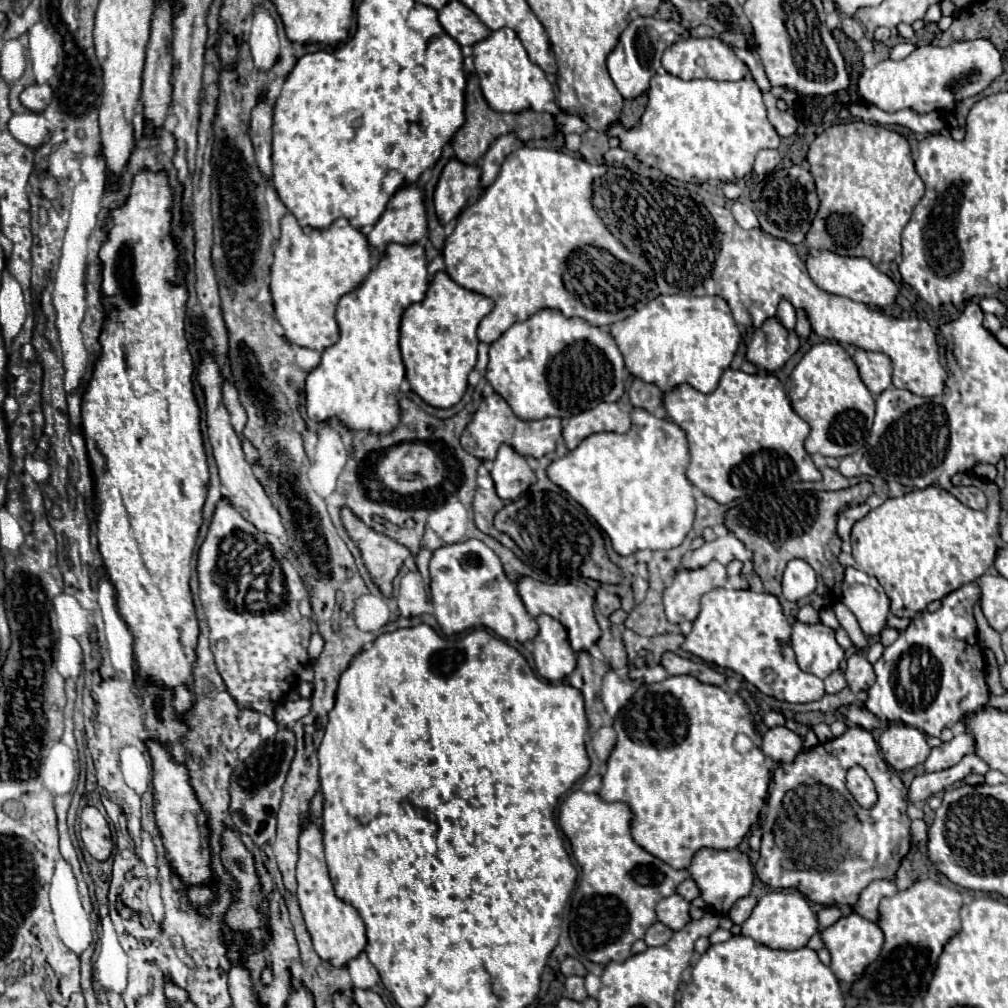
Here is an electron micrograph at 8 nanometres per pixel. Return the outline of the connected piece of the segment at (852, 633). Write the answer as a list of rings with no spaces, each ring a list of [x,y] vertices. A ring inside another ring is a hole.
[[[837,602],[837,604],[833,606],[833,612],[835,612],[839,624],[847,630],[849,638],[853,640],[853,644],[855,644],[857,648],[865,648],[865,646],[867,646],[867,636],[863,636],[863,632],[861,632],[861,628],[859,628],[853,612],[851,612],[843,602]]]

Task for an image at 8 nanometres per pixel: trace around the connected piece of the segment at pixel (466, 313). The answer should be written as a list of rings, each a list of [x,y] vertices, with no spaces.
[[[437,272],[425,298],[405,310],[399,338],[405,376],[411,390],[429,406],[451,408],[463,398],[467,390],[467,376],[477,364],[477,326],[491,310],[491,298],[461,288],[445,272]]]

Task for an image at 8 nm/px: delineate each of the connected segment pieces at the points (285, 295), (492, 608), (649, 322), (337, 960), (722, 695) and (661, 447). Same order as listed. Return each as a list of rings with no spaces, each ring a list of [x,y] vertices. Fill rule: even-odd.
[[[287,214],[281,220],[281,238],[275,246],[275,260],[271,266],[271,292],[273,292],[273,304],[275,304],[275,318],[285,330],[285,338],[291,344],[311,348],[317,352],[323,352],[331,344],[339,340],[339,326],[335,320],[335,308],[343,294],[357,288],[367,274],[373,268],[373,256],[371,246],[367,242],[367,236],[353,228],[347,218],[335,220],[329,228],[315,230],[315,228],[301,228],[293,214]]]
[[[465,540],[437,548],[429,562],[431,604],[443,634],[453,636],[471,628],[489,628],[509,642],[529,642],[537,636],[539,624],[527,614],[519,600],[517,586],[509,582],[497,554],[481,540]]]
[[[657,296],[633,316],[615,322],[611,334],[625,358],[627,370],[635,378],[659,386],[663,392],[683,382],[703,394],[713,392],[741,342],[729,304],[721,296]]]
[[[307,820],[301,836],[299,836],[299,862],[297,862],[297,898],[305,916],[307,930],[313,938],[315,952],[329,962],[335,968],[347,966],[351,960],[355,960],[367,946],[367,936],[363,928],[363,920],[357,914],[357,910],[345,902],[341,902],[335,892],[329,878],[329,870],[323,856],[323,840],[321,830]]]
[[[669,676],[667,680],[659,682],[659,684],[643,684],[635,696],[627,702],[625,708],[619,710],[615,722],[613,722],[613,728],[617,732],[617,744],[607,760],[607,772],[603,776],[603,786],[599,790],[599,796],[605,800],[605,802],[625,802],[631,806],[635,818],[633,818],[633,840],[643,848],[647,850],[649,854],[657,856],[659,860],[663,860],[665,864],[673,866],[673,868],[687,868],[691,864],[691,858],[693,854],[699,850],[699,848],[717,848],[717,850],[731,850],[731,848],[737,848],[739,842],[745,838],[745,834],[749,832],[749,828],[757,822],[759,818],[759,812],[767,800],[767,788],[769,788],[769,782],[771,782],[771,772],[767,770],[765,766],[765,756],[761,752],[761,734],[757,732],[755,724],[753,724],[753,716],[749,714],[749,708],[747,704],[743,702],[743,698],[735,692],[725,692],[721,686],[711,686],[711,684],[703,684],[699,682],[695,676]],[[743,732],[747,734],[751,740],[753,740],[753,748],[745,754],[739,754],[733,746],[733,740],[735,736]]]
[[[633,408],[631,430],[627,434],[599,432],[587,436],[575,450],[553,460],[547,466],[547,476],[553,484],[565,490],[577,504],[581,504],[611,538],[611,546],[617,554],[629,556],[637,550],[671,550],[681,546],[695,520],[693,486],[685,476],[689,450],[685,432],[671,420],[651,416],[647,410]]]

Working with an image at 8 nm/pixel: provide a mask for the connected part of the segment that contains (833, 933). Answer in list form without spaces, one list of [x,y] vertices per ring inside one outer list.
[[[859,914],[841,918],[837,924],[821,930],[821,936],[827,950],[831,952],[831,970],[839,980],[849,984],[853,984],[855,980],[859,980],[859,976],[863,976],[863,968],[875,962],[879,958],[879,948],[883,948],[883,932],[879,932],[879,926],[875,922],[861,918]]]

